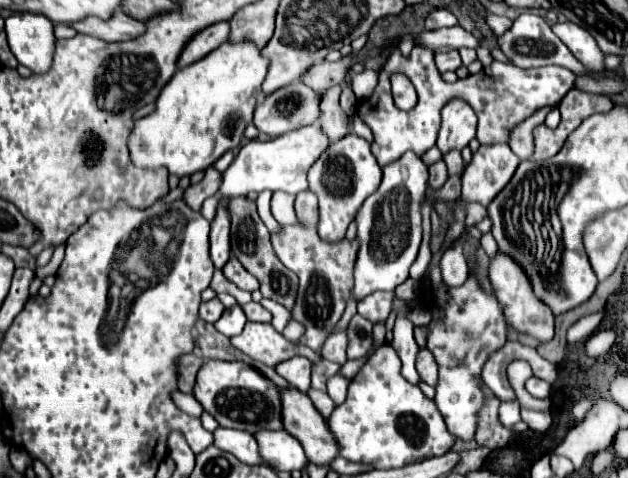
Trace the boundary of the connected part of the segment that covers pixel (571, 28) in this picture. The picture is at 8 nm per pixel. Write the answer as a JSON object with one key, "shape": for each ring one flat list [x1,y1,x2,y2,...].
{"shape":[[573,22,553,24,553,32,561,38,561,42,573,52,579,62,591,70,603,70,603,52,599,50,595,38,581,26]]}

